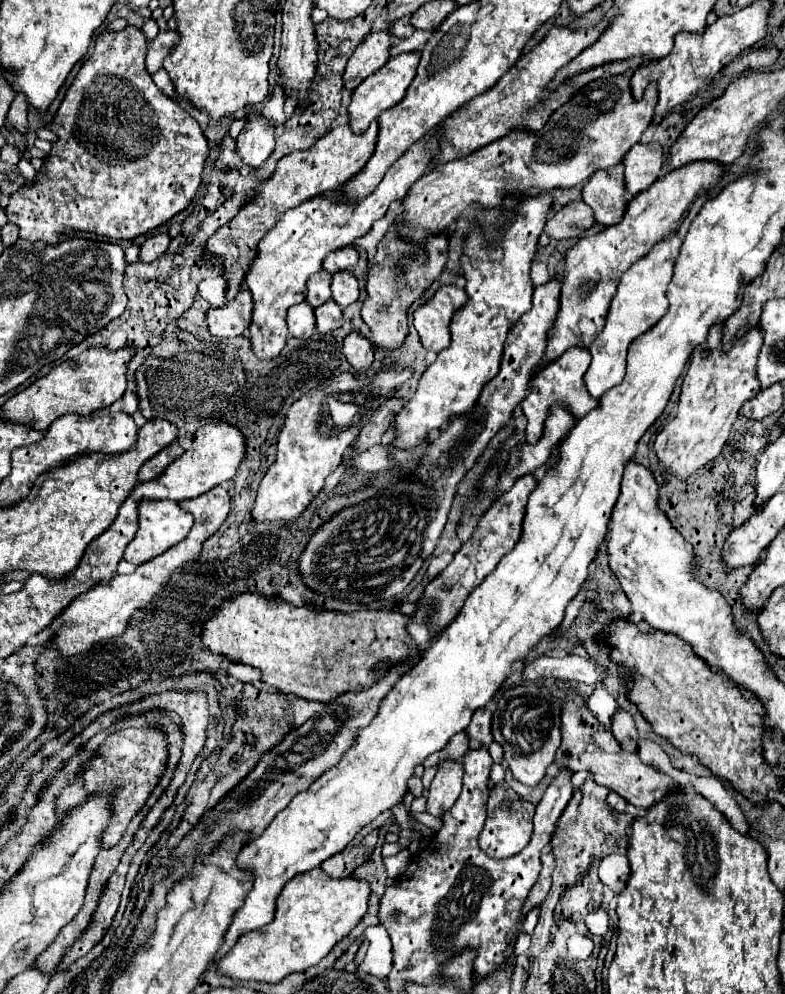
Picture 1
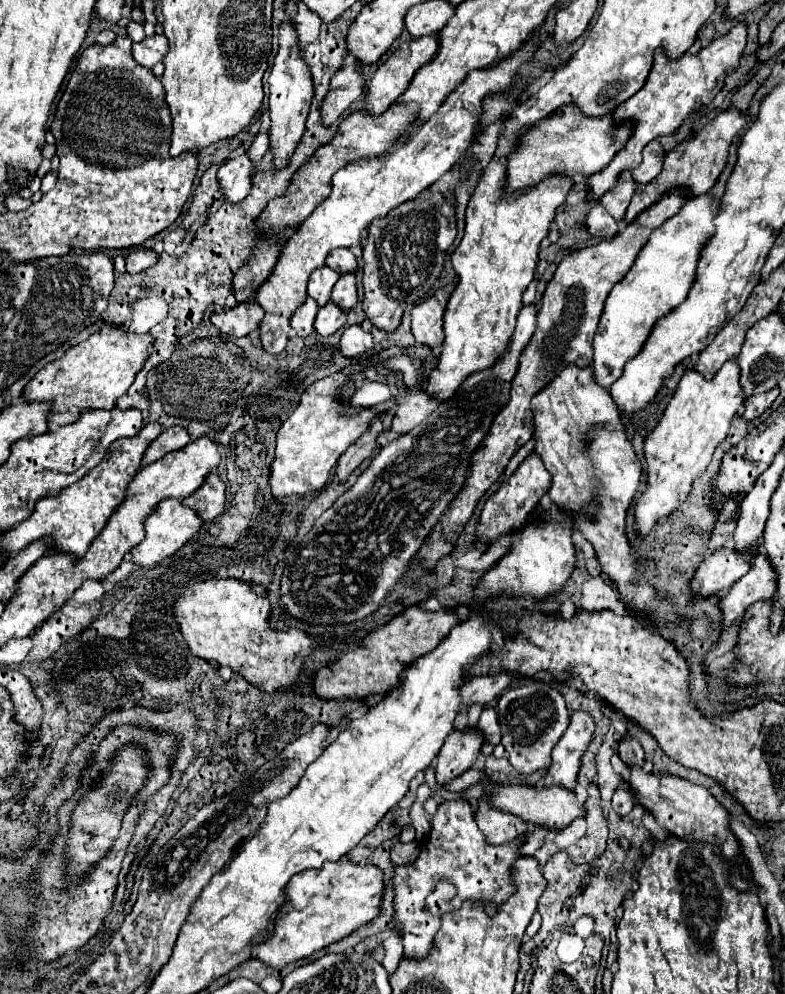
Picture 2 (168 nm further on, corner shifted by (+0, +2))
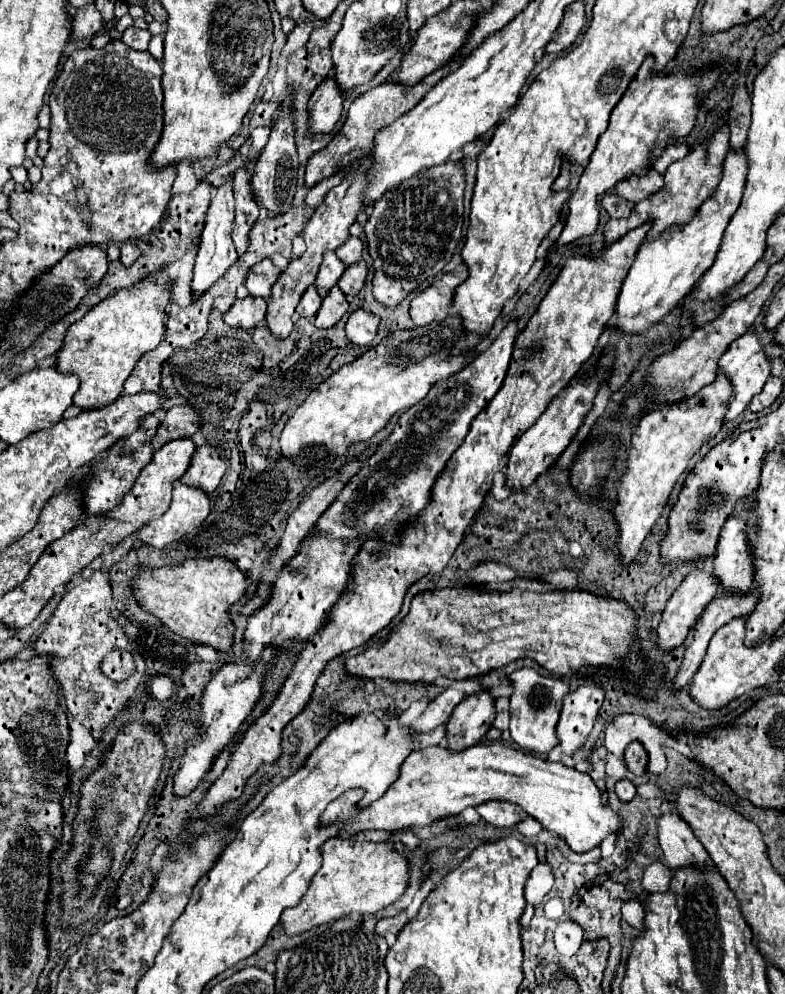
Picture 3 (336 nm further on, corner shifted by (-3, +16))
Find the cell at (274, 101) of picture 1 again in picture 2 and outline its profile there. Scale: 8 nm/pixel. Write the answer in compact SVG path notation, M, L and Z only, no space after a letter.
M261 130L255 138L253 138L253 144L249 148L249 156L251 160L255 162L255 166L261 164L263 156L269 152L269 136L267 136L267 130Z

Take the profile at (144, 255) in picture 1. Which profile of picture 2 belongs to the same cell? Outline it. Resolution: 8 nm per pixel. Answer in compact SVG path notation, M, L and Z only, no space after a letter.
M133 248L127 254L127 272L129 274L139 274L147 268L151 268L157 262L157 254L153 250L143 250L143 248Z

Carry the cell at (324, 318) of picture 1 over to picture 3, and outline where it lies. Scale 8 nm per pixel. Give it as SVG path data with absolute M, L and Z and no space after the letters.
M334 286L330 290L330 294L324 298L314 324L318 328L332 328L346 314L346 310L348 310L348 300L342 294L342 290L338 286Z

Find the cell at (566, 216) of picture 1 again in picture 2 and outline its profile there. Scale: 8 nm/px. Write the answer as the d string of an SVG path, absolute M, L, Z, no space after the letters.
M595 204L595 208L587 214L585 228L595 238L611 238L619 232L619 224L599 204Z

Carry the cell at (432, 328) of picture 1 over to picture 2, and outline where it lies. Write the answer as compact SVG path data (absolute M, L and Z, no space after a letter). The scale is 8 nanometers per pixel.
M455 284L445 286L443 290L439 290L437 294L433 294L431 298L427 298L425 302L417 304L411 310L411 330L419 344L429 346L429 348L437 348L443 344L445 340L443 312L445 312L445 304L453 288Z

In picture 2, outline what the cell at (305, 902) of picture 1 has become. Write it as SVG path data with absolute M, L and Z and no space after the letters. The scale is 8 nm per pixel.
M341 858L339 862L325 862L319 870L295 874L285 886L285 896L287 900L275 918L273 934L251 948L251 958L275 970L339 942L359 926L377 918L383 896L383 872L377 866L359 866Z

